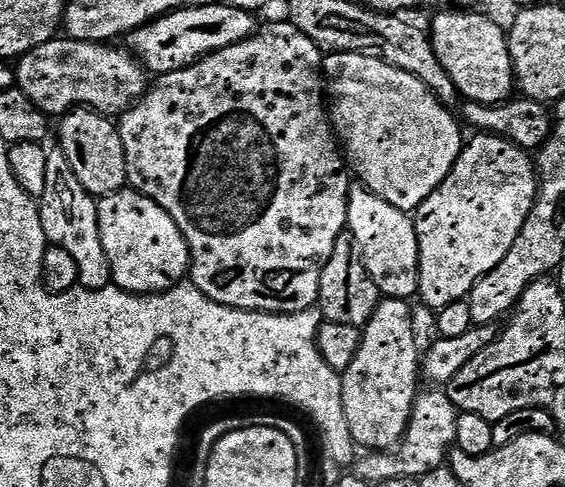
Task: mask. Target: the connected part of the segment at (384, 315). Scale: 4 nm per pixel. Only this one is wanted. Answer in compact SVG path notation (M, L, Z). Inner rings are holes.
M402 299L381 301L374 317L362 328L354 365L342 372L342 409L357 448L387 452L407 433L418 394L416 378L419 380L422 375L422 355L419 350L416 352L412 311L408 307L411 306Z

